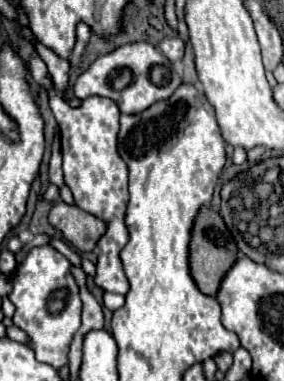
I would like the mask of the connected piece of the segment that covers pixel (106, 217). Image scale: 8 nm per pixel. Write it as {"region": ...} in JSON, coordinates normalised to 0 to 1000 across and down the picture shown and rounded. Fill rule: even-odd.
{"region":[[[116,147],[102,157],[109,194],[137,226],[165,236],[173,278],[194,299],[194,315],[215,341],[215,399],[222,399],[222,451],[229,451],[229,483],[250,493],[264,535],[327,562],[335,572],[363,577],[377,604],[349,625],[342,646],[356,656],[342,677],[342,719],[335,745],[363,756],[370,766],[412,766],[447,772],[454,740],[433,719],[433,698],[419,682],[419,661],[447,640],[447,588],[433,577],[447,551],[447,430],[433,430],[433,415],[412,394],[412,352],[419,352],[419,283],[398,262],[320,252],[285,268],[285,278],[257,283],[243,278],[194,236],[180,205],[165,199],[165,173],[137,147]]]}

